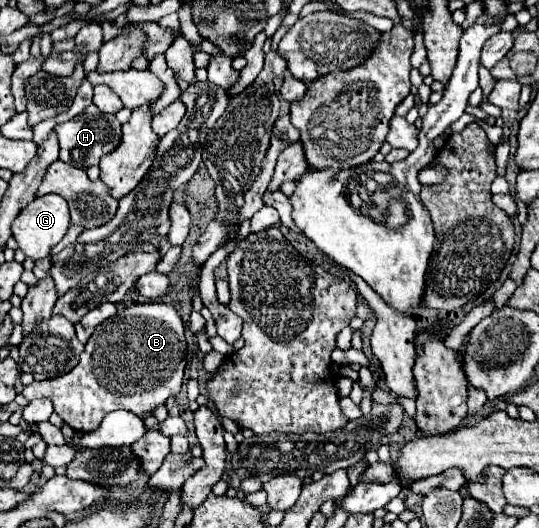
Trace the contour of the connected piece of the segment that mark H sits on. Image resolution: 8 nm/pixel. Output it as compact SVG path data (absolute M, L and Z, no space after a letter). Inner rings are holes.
M93 104L89 108L85 108L85 112L81 112L73 120L55 124L53 132L57 134L59 144L61 144L59 160L63 160L63 162L67 162L71 166L79 166L79 168L89 168L89 166L97 164L101 160L101 156L115 150L119 140L121 140L121 124L115 118L115 114L103 114Z

